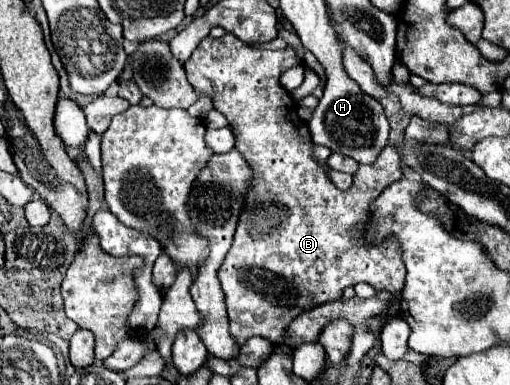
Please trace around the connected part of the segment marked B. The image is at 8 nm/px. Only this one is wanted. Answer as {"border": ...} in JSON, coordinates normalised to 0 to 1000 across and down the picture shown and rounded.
{"border":[[[443,86],[435,101],[404,96],[361,164],[369,210],[384,236],[412,252],[420,283],[443,304],[463,356],[463,387],[494,439],[494,486],[486,512],[478,512],[478,548],[467,569],[459,631],[427,704],[427,725],[443,766],[451,870],[467,896],[478,896],[490,875],[518,875],[537,896],[553,896],[557,860],[580,818],[667,777],[671,756],[686,740],[722,735],[737,756],[761,761],[780,761],[792,745],[796,694],[788,683],[780,626],[761,621],[745,631],[745,642],[702,642],[690,610],[690,590],[722,564],[725,527],[765,475],[788,465],[784,403],[776,397],[776,382],[757,377],[733,429],[710,429],[710,439],[698,444],[690,491],[659,491],[643,460],[643,439],[612,408],[616,371],[604,330],[580,294],[580,262],[565,252],[565,236],[549,221],[549,195],[580,169],[584,148],[573,122],[561,122],[557,132],[494,127],[455,86]]]}

